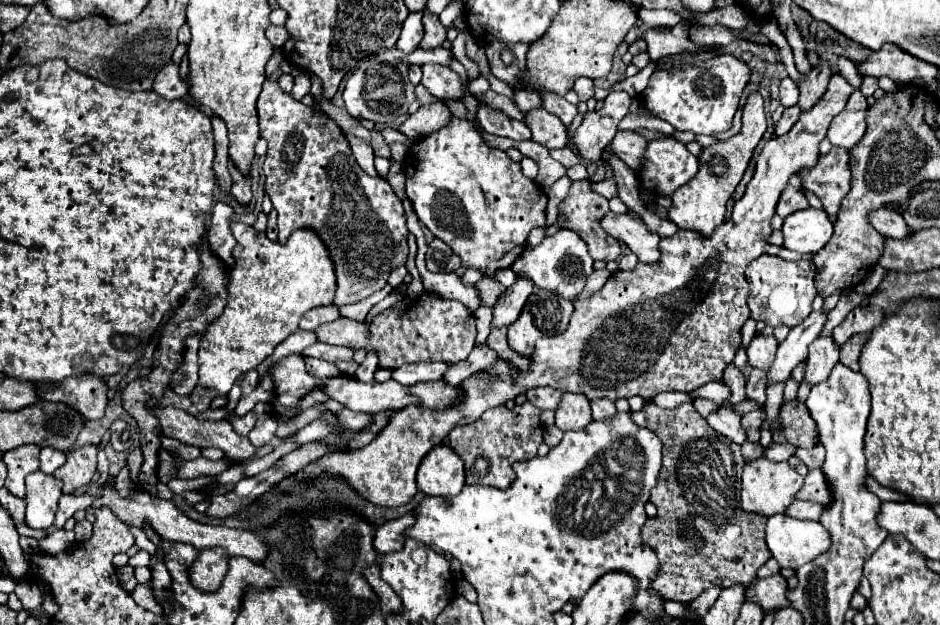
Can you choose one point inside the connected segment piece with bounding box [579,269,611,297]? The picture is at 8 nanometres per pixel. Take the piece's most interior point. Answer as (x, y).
(595, 283)

